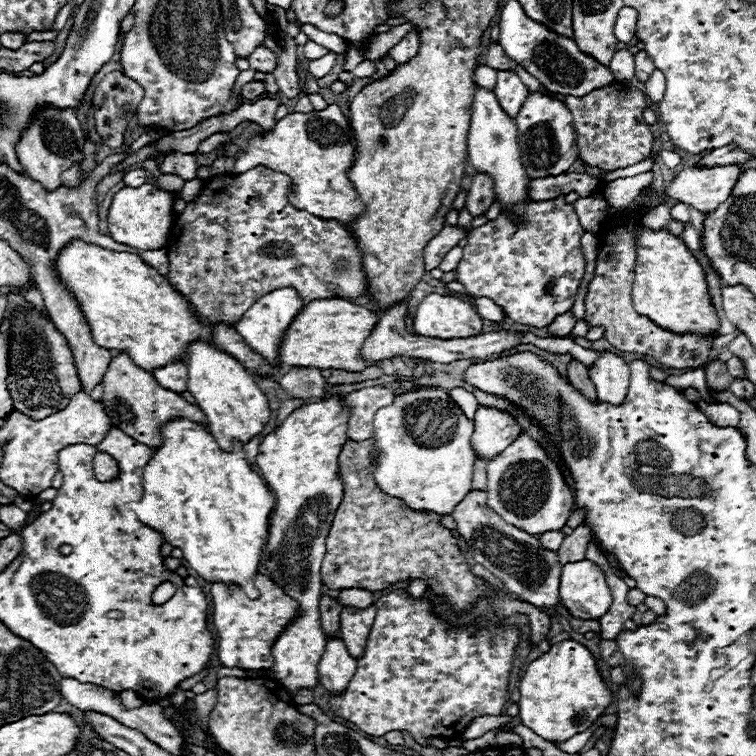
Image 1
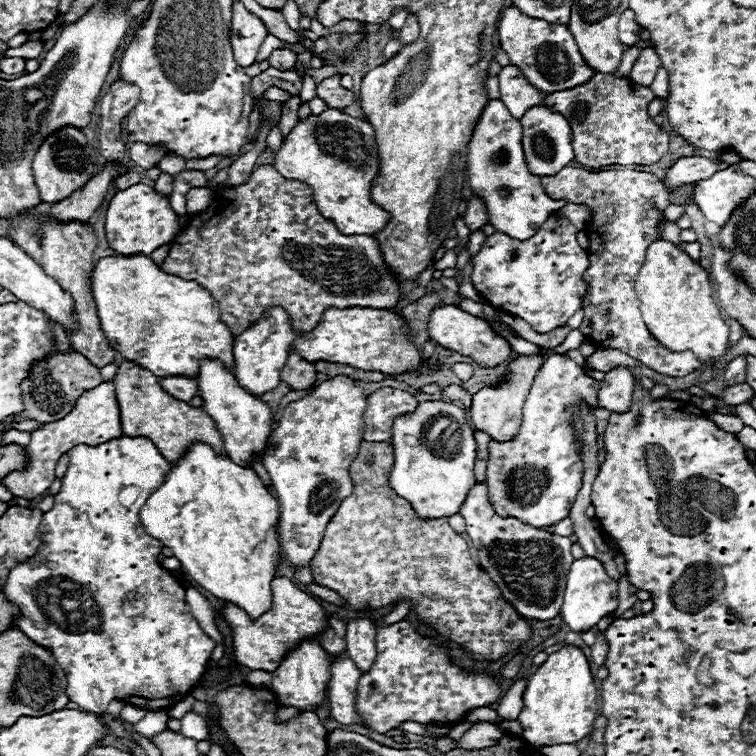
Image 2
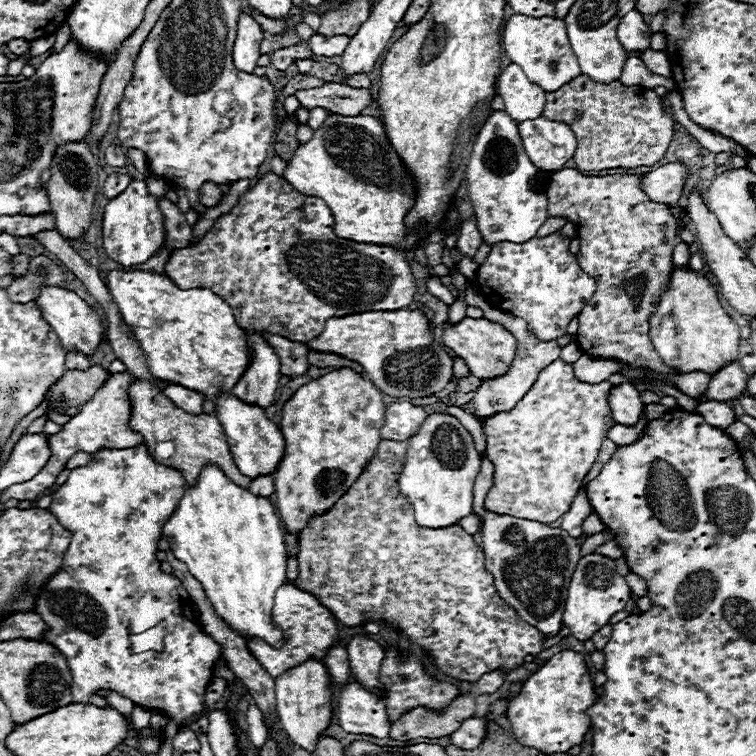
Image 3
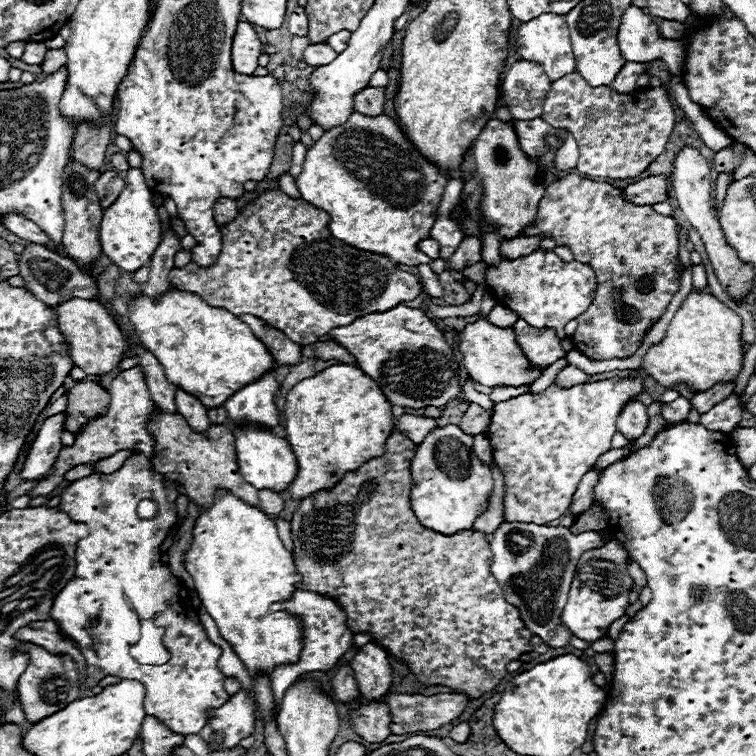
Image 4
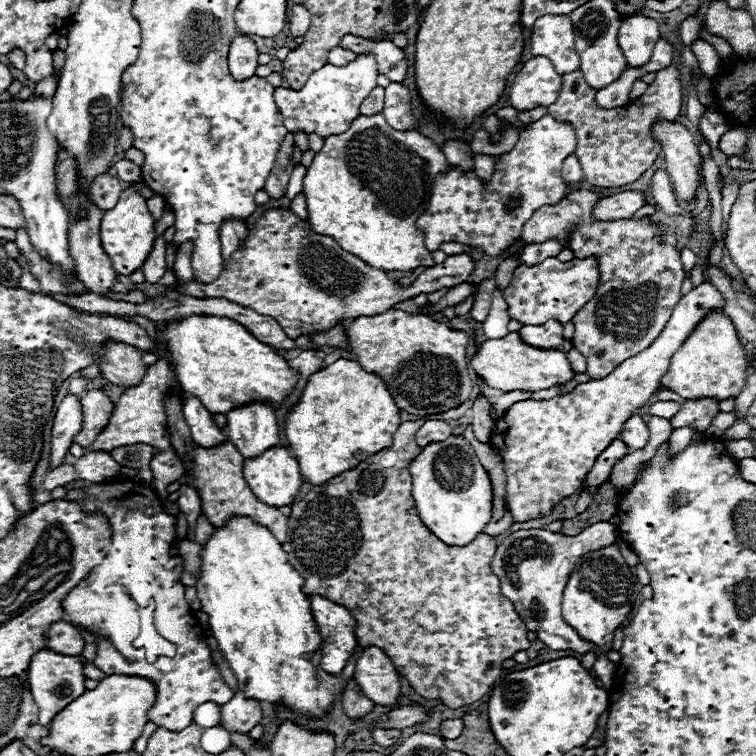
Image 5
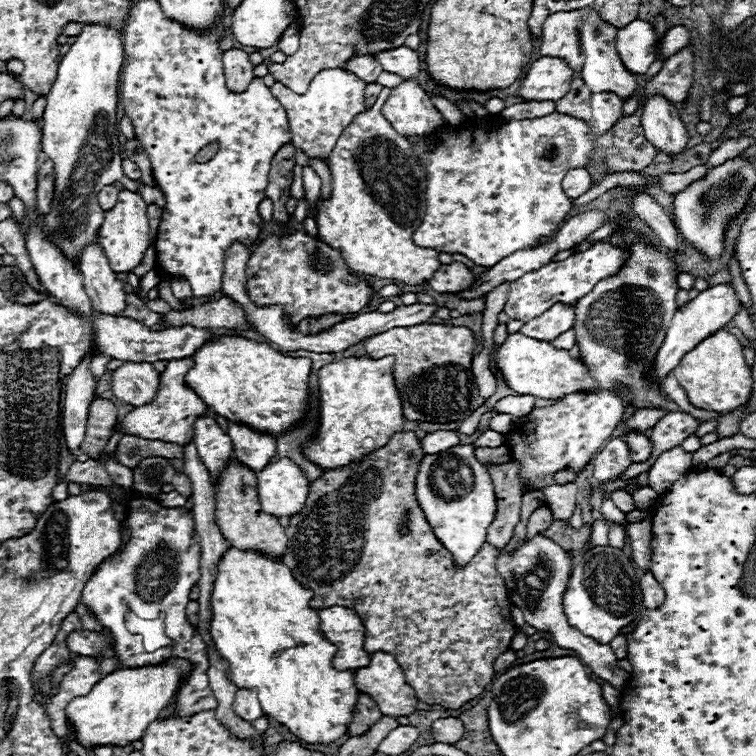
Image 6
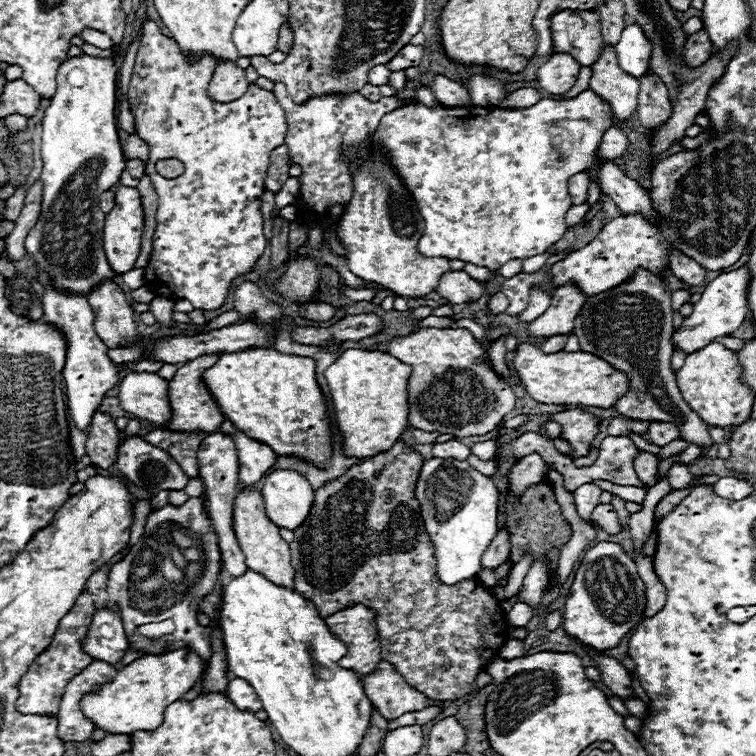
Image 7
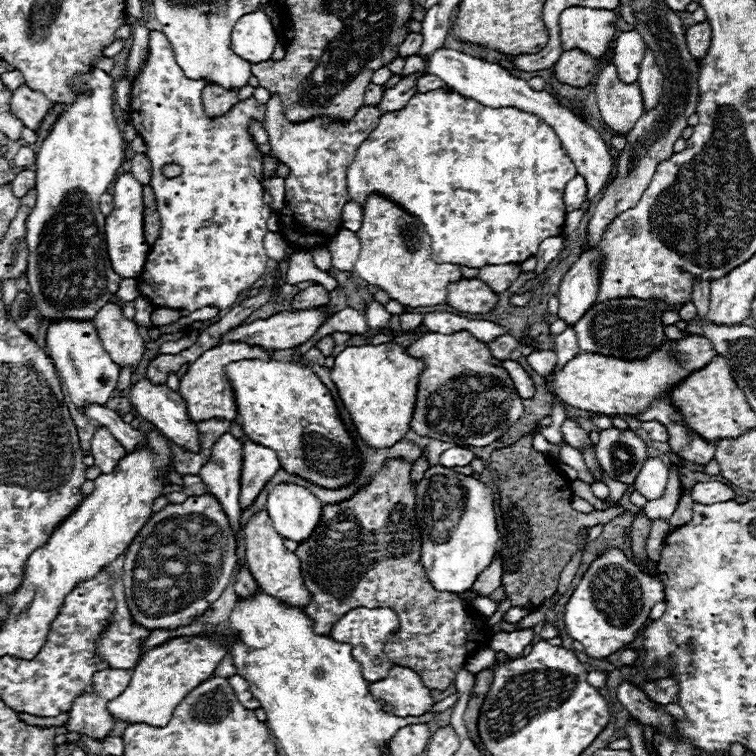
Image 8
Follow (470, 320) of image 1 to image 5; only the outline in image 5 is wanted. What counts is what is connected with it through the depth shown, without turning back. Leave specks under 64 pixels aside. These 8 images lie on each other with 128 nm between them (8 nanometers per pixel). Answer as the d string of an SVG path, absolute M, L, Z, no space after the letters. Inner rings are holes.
M510 332L504 338L498 340L486 340L480 350L472 358L474 372L492 388L498 388L502 392L512 390L524 390L524 392L538 392L548 390L552 386L566 386L574 380L574 370L566 358L566 352L562 348L558 350L540 350L534 348L518 336L518 332Z

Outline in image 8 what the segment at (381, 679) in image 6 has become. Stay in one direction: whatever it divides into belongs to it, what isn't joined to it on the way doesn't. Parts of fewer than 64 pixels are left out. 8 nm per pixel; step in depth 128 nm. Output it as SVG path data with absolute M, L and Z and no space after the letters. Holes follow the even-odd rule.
M392 666L384 680L372 682L370 692L390 704L398 716L422 716L434 704L422 678L414 670L402 666Z

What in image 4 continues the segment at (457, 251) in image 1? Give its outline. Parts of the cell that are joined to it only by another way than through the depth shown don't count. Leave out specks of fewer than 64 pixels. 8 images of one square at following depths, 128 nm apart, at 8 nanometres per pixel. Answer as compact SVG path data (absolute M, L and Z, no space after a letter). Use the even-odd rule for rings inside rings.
M518 320L512 330L516 332L516 340L524 350L526 358L540 368L554 364L566 354L560 346L558 334L552 328L532 328L528 322ZM526 384L526 386L518 386L518 388L514 388L514 386L508 386L508 388L498 386L498 388L494 388L494 392L490 394L490 400L492 400L492 402L504 402L504 400L516 398L516 396L528 392L528 386L530 386L530 384Z

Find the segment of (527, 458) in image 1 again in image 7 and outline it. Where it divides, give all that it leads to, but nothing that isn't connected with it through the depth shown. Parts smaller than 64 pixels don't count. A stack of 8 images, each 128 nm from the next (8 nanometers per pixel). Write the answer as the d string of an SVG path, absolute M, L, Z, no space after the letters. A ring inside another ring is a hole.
M746 266L732 270L732 272L724 272L720 276L716 276L712 282L708 282L708 286L702 292L702 298L694 304L694 312L684 318L680 330L676 334L672 334L672 340L676 346L680 346L684 352L692 354L700 348L704 348L706 344L710 344L712 340L716 340L718 336L728 336L732 334L746 318L748 314L748 284L750 284L750 270ZM580 408L560 412L554 416L554 420L564 426L562 438L566 438L574 446L576 456L586 456L594 442L600 422L592 414L580 410Z

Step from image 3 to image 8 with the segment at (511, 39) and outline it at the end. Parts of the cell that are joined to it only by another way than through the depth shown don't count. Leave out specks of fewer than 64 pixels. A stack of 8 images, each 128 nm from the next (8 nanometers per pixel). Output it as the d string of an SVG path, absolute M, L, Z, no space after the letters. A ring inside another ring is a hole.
M570 6L560 14L560 46L562 50L584 50L600 58L614 42L618 30L618 14L606 8Z

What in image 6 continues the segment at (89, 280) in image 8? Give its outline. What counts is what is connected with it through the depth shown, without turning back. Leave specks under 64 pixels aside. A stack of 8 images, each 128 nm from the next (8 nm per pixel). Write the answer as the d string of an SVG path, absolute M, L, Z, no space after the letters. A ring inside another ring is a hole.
M86 24L82 34L76 36L76 42L70 46L68 54L62 58L58 66L56 82L46 98L44 126L42 126L42 152L54 164L54 196L52 196L50 212L44 216L44 228L48 230L50 240L54 240L62 250L62 254L76 266L80 264L82 250L88 244L94 244L98 240L98 228L104 222L104 210L98 204L100 188L120 182L124 184L124 188L136 190L140 184L124 176L124 170L122 170L124 154L118 144L116 106L118 106L118 76L120 76L122 62L124 62L122 36L98 24Z

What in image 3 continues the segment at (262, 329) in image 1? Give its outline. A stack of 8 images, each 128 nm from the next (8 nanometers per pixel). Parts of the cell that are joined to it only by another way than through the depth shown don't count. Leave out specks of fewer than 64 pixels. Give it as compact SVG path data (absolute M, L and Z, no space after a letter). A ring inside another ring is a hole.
M252 334L250 344L256 352L252 364L232 388L232 394L246 404L270 408L274 404L278 378L280 378L280 360L276 352L262 340L262 336Z

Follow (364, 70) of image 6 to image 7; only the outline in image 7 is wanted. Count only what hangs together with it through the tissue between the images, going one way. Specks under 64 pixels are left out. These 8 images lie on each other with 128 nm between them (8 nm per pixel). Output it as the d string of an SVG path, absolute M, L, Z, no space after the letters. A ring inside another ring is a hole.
M376 66L372 68L372 72L368 72L368 82L374 86L388 84L388 78L390 78L390 70L386 66Z

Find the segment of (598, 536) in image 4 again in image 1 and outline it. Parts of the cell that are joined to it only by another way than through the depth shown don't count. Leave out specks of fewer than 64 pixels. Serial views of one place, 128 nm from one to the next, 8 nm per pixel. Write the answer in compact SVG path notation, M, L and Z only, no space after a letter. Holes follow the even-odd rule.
M472 490L452 512L456 520L456 532L468 542L470 556L474 558L474 562L482 564L490 574L494 574L504 584L504 590L508 594L536 608L554 610L560 602L558 588L562 574L558 552L542 548L538 536L532 536L512 524L506 524L486 504L486 500L488 496L484 490Z

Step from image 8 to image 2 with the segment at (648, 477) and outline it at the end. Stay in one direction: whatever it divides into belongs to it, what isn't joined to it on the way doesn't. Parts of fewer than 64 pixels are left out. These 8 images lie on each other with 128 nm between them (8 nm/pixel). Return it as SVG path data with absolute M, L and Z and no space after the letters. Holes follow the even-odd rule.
M620 366L606 372L606 378L600 382L600 390L598 390L600 406L618 414L628 412L632 406L634 386L636 382L628 368Z

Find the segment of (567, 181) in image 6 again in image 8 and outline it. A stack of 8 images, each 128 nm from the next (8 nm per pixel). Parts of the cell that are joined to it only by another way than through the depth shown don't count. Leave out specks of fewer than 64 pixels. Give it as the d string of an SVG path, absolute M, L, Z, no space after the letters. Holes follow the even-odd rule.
M574 176L566 184L566 190L564 190L564 206L566 206L566 212L580 210L580 206L584 204L584 200L586 200L586 180L582 176Z

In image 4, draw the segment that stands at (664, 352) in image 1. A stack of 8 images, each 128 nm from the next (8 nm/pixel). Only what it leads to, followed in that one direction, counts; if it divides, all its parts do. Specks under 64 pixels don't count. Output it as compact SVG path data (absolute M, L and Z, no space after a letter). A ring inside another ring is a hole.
M568 174L564 178L560 178L556 184L550 184L546 188L546 194L544 198L540 200L538 204L538 214L536 214L536 220L524 228L522 236L540 236L540 238L554 238L556 240L556 246L568 246L572 252L574 252L574 260L578 262L584 262L584 264L590 264L594 270L596 270L596 278L598 278L598 290L596 290L596 298L592 300L592 304L588 306L586 312L582 312L576 320L578 320L578 330L572 334L572 344L578 352L582 352L584 356L588 356L590 360L610 360L610 358L628 358L632 356L644 342L644 336L652 330L652 326L664 316L672 296L678 292L680 288L680 276L678 276L678 232L676 232L676 220L672 216L660 216L658 212L652 210L652 206L634 206L634 204L628 204L620 198L622 190L606 184L606 182L594 182L594 180L588 180L588 178L582 178L580 174Z

